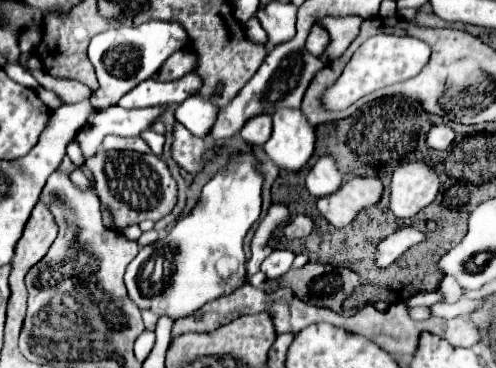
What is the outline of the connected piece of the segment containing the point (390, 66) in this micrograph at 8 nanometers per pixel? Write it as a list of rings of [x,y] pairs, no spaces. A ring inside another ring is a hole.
[[[376,34],[376,36],[368,38],[354,52],[354,56],[346,64],[340,78],[324,90],[320,102],[322,102],[324,110],[340,112],[340,110],[352,106],[362,96],[368,96],[384,86],[392,86],[392,84],[398,84],[398,82],[404,82],[404,80],[416,76],[424,68],[424,64],[428,62],[428,58],[430,58],[430,46],[424,44],[420,38]]]

